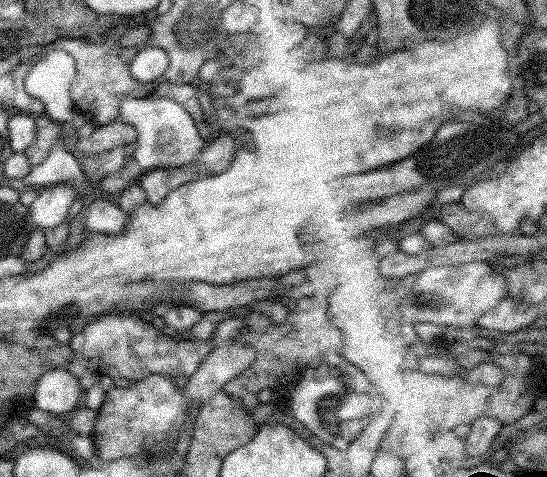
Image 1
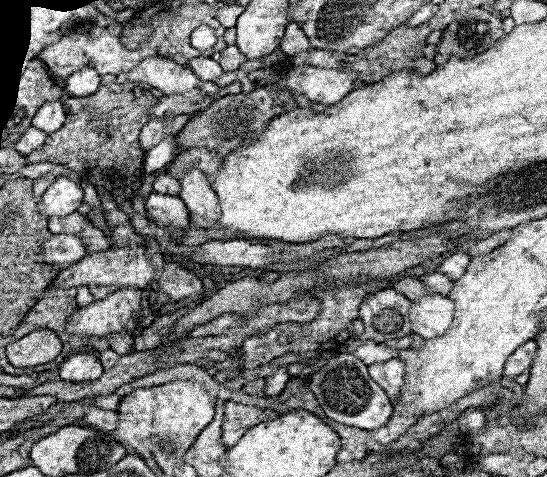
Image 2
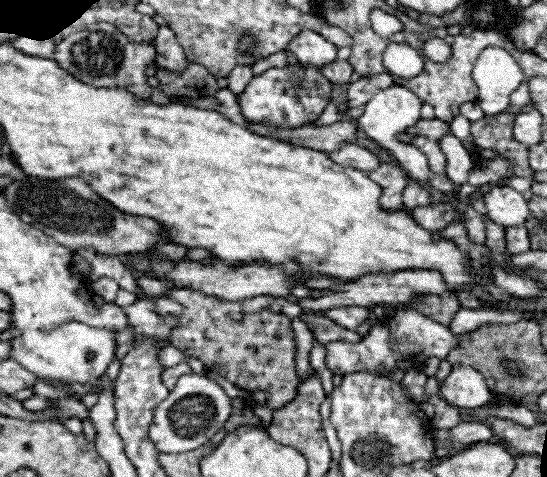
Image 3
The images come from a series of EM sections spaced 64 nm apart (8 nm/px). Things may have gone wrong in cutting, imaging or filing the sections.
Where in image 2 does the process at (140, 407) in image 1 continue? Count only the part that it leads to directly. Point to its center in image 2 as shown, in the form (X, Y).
(162, 421)

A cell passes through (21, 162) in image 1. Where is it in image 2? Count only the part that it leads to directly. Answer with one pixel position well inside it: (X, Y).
(32, 139)

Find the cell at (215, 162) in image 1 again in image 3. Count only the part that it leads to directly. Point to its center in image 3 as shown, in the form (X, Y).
(348, 155)

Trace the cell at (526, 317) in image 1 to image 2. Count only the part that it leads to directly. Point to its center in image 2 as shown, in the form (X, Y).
(518, 362)

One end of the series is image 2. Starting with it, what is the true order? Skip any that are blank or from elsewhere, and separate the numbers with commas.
2, 3, 1

